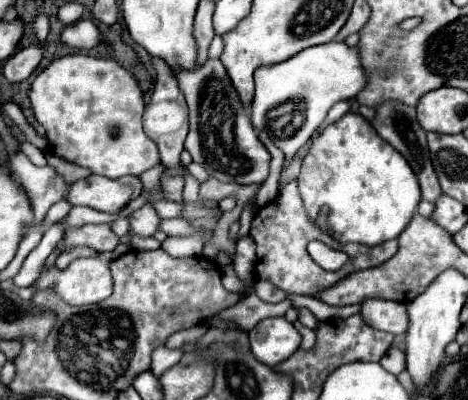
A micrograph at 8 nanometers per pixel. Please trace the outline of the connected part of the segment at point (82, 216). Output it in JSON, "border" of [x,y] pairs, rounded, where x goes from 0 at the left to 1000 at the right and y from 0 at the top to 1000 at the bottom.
{"border":[[[156,518],[135,553],[143,553],[139,568],[147,573],[147,568],[173,568],[177,558],[237,558],[237,553],[246,553],[246,548],[254,548],[254,543],[259,543],[259,538],[212,533],[212,528],[190,523],[190,518]]]}

